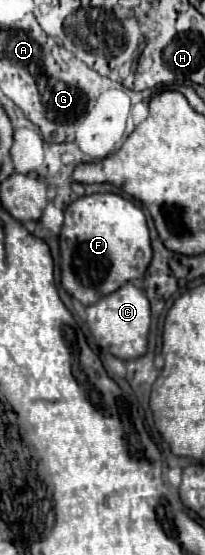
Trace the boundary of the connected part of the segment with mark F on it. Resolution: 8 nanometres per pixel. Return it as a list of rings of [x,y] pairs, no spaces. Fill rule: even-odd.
[[[116,193],[84,195],[64,211],[60,251],[62,285],[74,299],[88,307],[96,303],[98,297],[120,289],[120,285],[144,277],[152,261],[146,215],[130,199]]]

